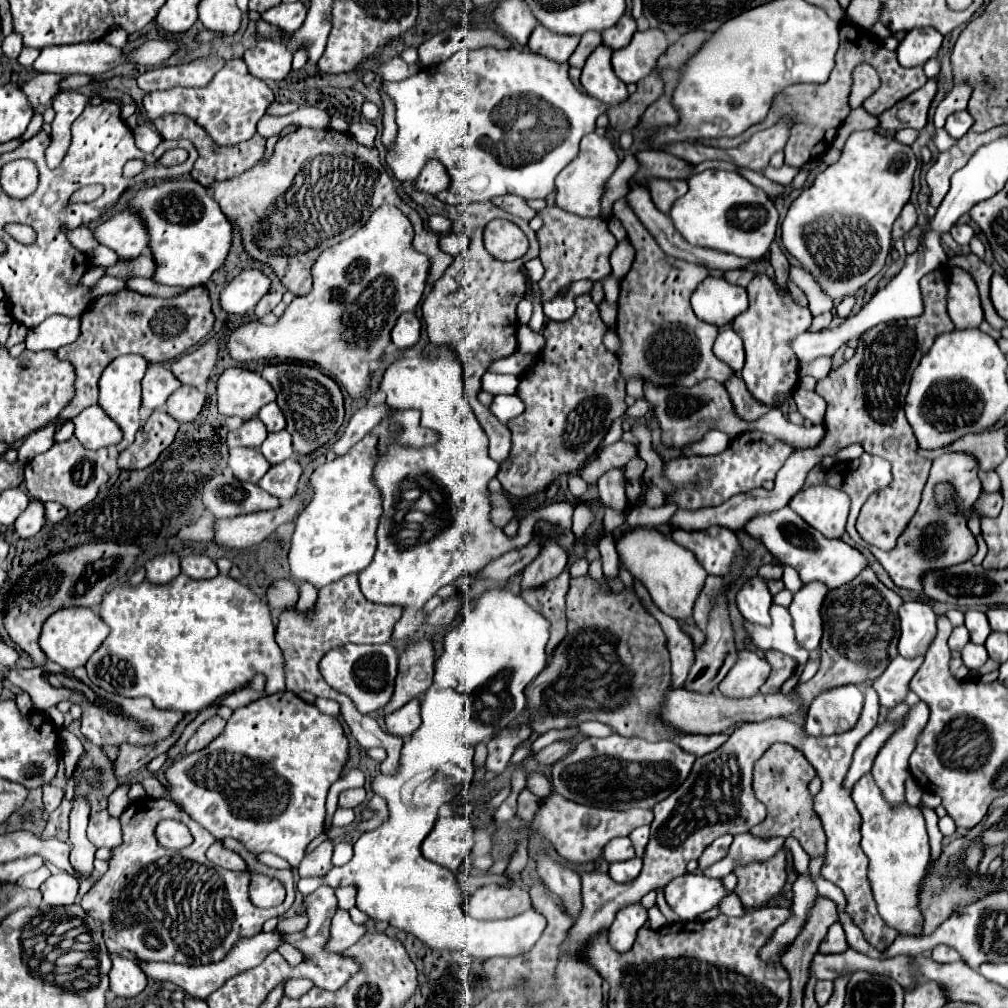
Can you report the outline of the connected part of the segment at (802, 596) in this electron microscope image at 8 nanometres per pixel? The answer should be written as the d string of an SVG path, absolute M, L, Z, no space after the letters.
M807 583L793 595L793 603L789 605L797 643L807 651L819 649L823 633L821 603L825 599L825 591L829 589L823 583Z

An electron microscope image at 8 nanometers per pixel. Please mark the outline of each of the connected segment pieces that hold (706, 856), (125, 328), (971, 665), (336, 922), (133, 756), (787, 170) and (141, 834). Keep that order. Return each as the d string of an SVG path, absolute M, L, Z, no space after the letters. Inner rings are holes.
M723 835L723 837L715 839L715 841L701 853L701 857L697 859L697 861L699 861L699 869L705 869L707 865L723 859L723 857L729 853L731 841L733 841L733 835Z
M193 287L175 299L145 297L131 289L97 297L89 305L89 311L81 315L81 333L77 341L61 347L57 353L61 359L69 359L77 371L75 399L59 417L73 419L85 407L97 404L97 381L103 369L119 355L135 353L145 357L149 363L171 361L209 335L213 321L211 301L207 295L201 295L201 287Z
M967 643L961 651L961 659L965 663L967 669L979 669L985 665L985 661L989 659L987 657L987 651L983 645L975 645L975 643Z
M337 909L331 925L331 939L327 943L329 951L345 951L365 933L363 925L355 925L345 909Z
M177 731L177 735L173 735L173 739L165 739L165 741L157 743L157 747L129 747L127 743L121 745L117 757L111 763L113 773L117 777L127 777L129 773L135 773L135 771L143 769L151 759L155 759L157 755L165 753L171 745L175 745L179 735L181 735L181 731Z
M785 165L781 169L773 169L773 167L765 169L765 177L769 177L771 181L775 181L779 185L791 185L791 181L797 173L799 173L797 169L791 169L791 167L785 167Z
M143 797L139 801L133 801L127 811L121 815L121 829L123 829L123 843L121 847L115 847L111 851L109 859L109 871L101 877L99 883L95 883L81 899L81 907L103 925L103 939L109 951L113 953L131 953L139 961L165 961L165 963L183 963L183 965L207 965L217 963L227 957L227 953L233 949L233 945L239 939L253 937L261 931L261 925L269 917L281 917L295 899L295 885L291 871L279 871L261 865L253 853L245 849L245 857L249 857L249 867L255 867L257 875L269 875L285 883L287 897L281 905L271 909L261 909L251 903L247 897L247 887L251 875L247 871L227 871L223 867L217 867L213 861L207 859L207 849L217 841L207 829L203 829L197 821L193 821L187 813L179 811L173 803L165 799L153 799ZM175 819L185 825L189 825L189 831L193 835L193 843L187 845L187 849L167 849L159 845L155 837L155 829L161 821Z

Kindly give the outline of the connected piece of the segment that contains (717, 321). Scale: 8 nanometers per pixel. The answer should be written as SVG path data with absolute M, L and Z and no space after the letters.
M707 277L693 291L691 307L703 321L723 327L747 309L747 291L745 287L733 285L727 279Z

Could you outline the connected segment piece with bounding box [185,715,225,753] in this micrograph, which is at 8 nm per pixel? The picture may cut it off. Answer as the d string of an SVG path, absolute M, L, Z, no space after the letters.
M215 715L215 717L211 717L211 719L207 719L207 721L195 731L195 735L189 739L185 753L193 753L193 751L197 751L197 749L201 749L201 747L207 747L207 745L223 731L223 727L225 727L225 721L223 721L221 717Z

